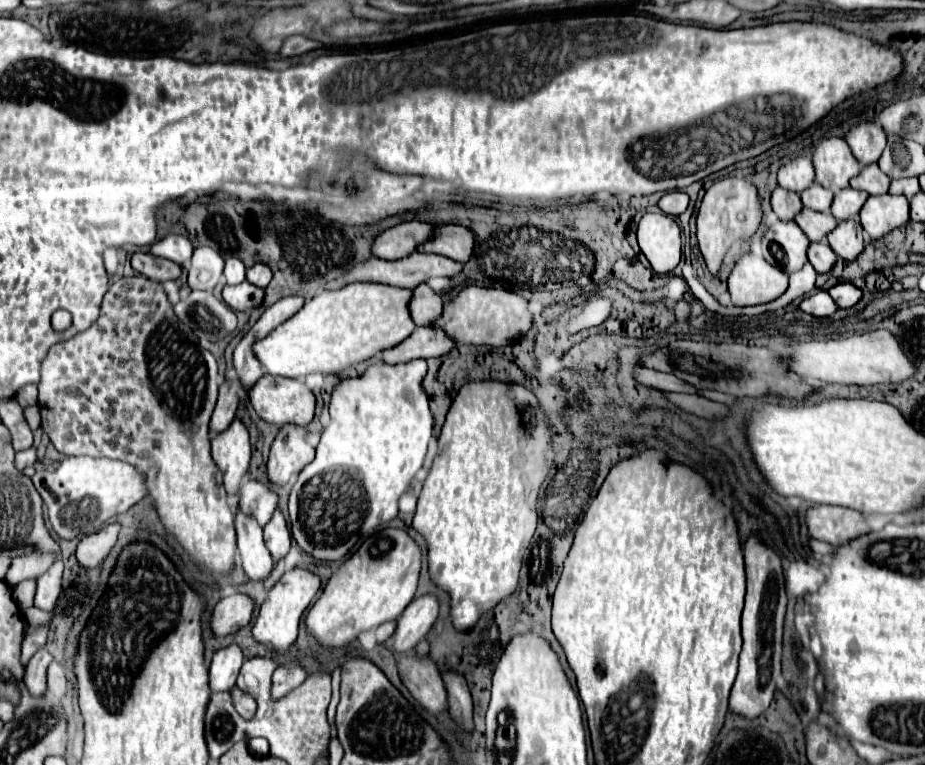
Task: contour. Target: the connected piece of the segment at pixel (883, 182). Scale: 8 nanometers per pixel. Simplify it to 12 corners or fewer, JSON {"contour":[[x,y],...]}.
{"contour":[[877,163],[867,165],[851,187],[885,195],[891,179]]}

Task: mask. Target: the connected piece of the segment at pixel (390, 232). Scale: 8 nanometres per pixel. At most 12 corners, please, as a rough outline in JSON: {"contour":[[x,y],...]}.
{"contour":[[423,221],[399,223],[375,239],[375,257],[403,259],[437,231]]}

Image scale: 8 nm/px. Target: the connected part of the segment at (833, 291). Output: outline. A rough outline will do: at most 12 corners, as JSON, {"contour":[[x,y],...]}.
{"contour":[[837,283],[829,295],[839,307],[849,309],[861,299],[853,283]]}

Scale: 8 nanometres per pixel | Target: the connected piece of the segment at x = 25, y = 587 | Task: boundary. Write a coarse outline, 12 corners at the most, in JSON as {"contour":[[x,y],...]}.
{"contour":[[35,581],[15,585],[13,599],[21,609],[33,607]]}

